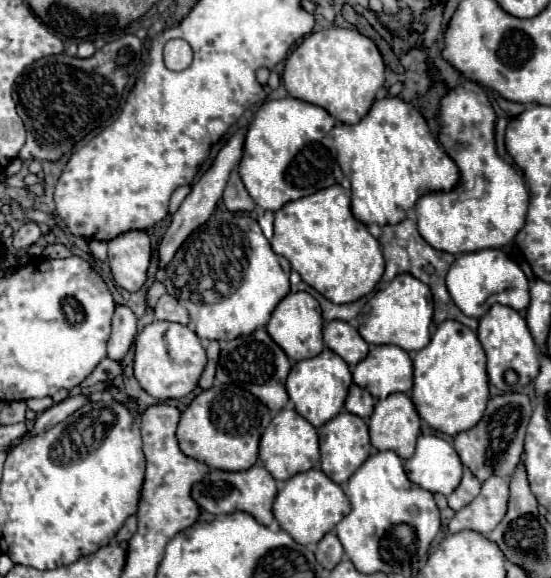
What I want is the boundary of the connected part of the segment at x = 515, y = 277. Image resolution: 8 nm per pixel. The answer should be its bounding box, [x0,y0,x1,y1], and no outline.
[447,249,529,317]

